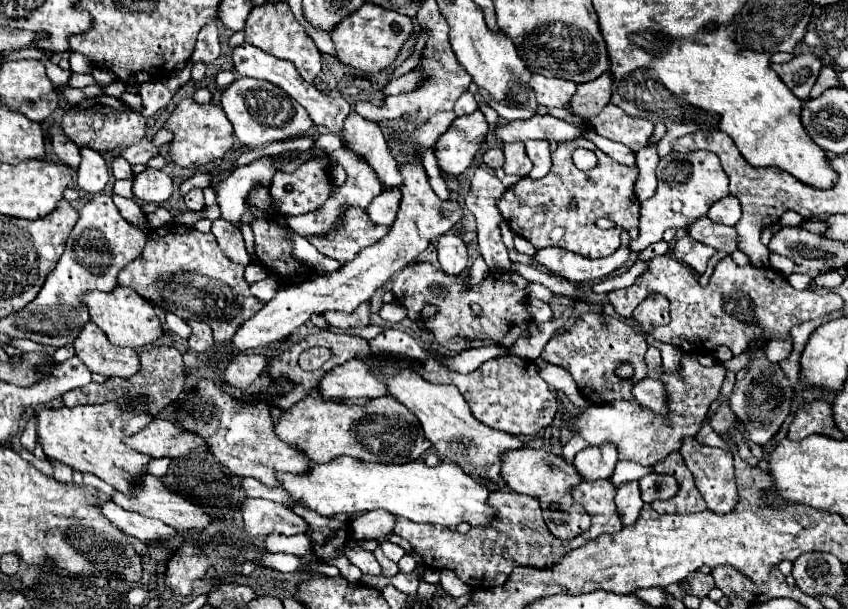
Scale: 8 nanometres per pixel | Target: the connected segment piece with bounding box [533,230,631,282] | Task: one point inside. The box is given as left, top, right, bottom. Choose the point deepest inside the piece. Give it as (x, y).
(575, 268)

